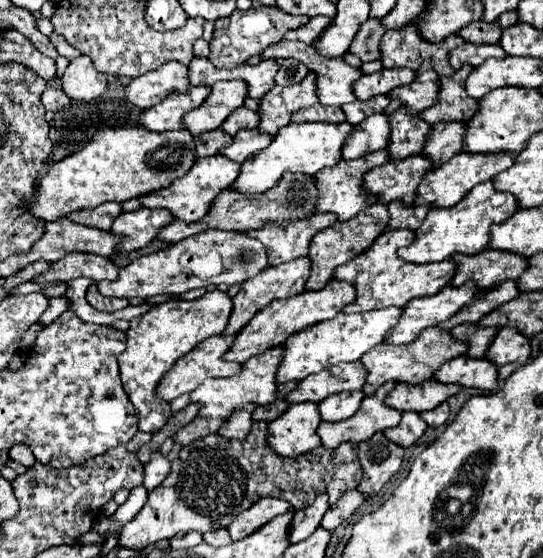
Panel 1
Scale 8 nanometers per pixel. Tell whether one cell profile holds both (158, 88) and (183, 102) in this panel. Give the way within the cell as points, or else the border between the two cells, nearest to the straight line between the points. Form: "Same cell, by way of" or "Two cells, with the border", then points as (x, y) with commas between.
Two cells, with the border (142, 110), (150, 109), (161, 103), (167, 97), (167, 93), (174, 91), (186, 93), (190, 86)

